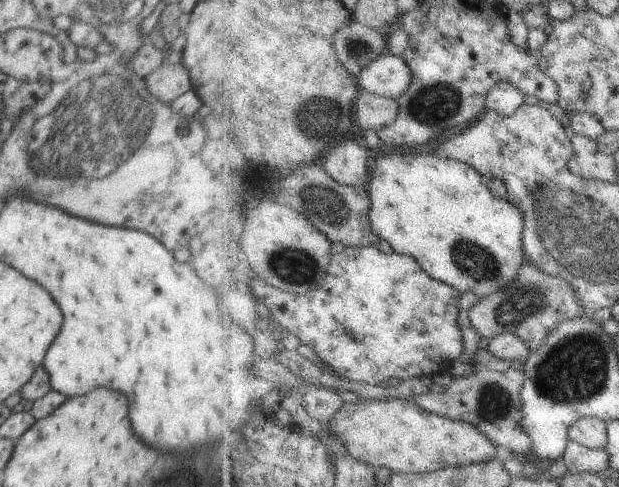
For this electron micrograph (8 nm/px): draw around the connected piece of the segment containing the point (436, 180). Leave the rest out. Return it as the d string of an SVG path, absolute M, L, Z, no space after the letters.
M412 150L406 154L379 152L373 156L366 187L372 199L370 219L373 230L388 241L395 252L414 256L436 279L453 285L461 292L473 292L483 300L509 288L519 278L520 268L527 260L524 210L507 199L493 196L487 188L486 178L477 167L463 161L444 159L437 154L415 154Z

